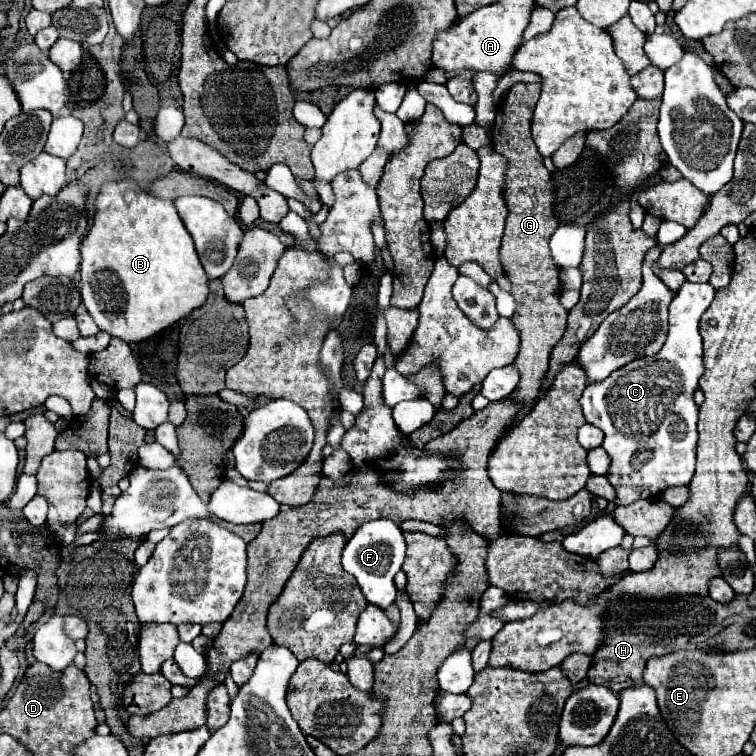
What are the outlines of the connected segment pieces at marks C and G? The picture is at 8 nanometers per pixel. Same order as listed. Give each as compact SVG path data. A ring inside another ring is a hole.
M684 282L670 304L670 330L668 330L662 350L656 352L654 356L640 358L640 362L632 362L632 366L624 366L624 370L616 370L616 374L610 374L610 378L604 382L594 382L586 386L580 398L580 406L582 406L586 422L592 426L598 426L604 432L602 448L608 452L612 460L606 478L616 490L616 500L612 502L612 508L608 508L606 512L600 512L594 518L594 522L588 522L586 526L582 526L580 530L576 530L574 534L562 540L564 548L570 550L572 554L598 558L602 552L620 546L626 530L616 524L614 514L612 514L614 508L628 506L640 498L656 498L670 486L690 484L694 476L696 442L698 442L698 432L696 432L698 406L694 404L692 394L698 388L700 374L704 374L702 336L698 330L698 322L700 322L700 316L708 310L710 302L714 300L714 294L716 290L710 284Z
M514 84L502 102L496 106L496 120L490 128L492 148L502 154L508 162L506 182L504 182L504 200L508 208L506 228L500 246L500 262L504 274L512 282L510 294L516 300L516 316L512 322L520 332L520 352L514 360L516 368L522 374L520 386L512 394L512 398L524 398L534 402L536 390L540 390L540 378L544 378L544 370L550 362L550 352L556 342L562 338L566 330L566 314L568 310L560 304L558 296L562 292L560 286L560 268L554 264L548 240L558 226L558 218L554 214L556 194L550 172L544 166L542 154L536 150L536 144L530 134L532 114L536 102L540 98L540 84Z

